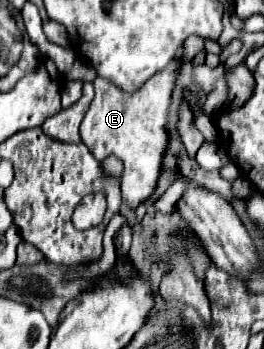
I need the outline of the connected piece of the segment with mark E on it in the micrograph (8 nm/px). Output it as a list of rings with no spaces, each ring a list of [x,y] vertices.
[[[183,47],[175,53],[175,59],[165,67],[165,71],[155,73],[139,91],[125,93],[119,91],[107,79],[97,77],[93,81],[95,99],[79,127],[81,141],[89,147],[97,161],[105,161],[109,155],[115,155],[123,161],[121,175],[121,197],[131,211],[135,211],[141,203],[145,203],[157,187],[161,159],[169,147],[167,133],[167,117],[171,95],[179,77],[179,59],[183,57]]]

